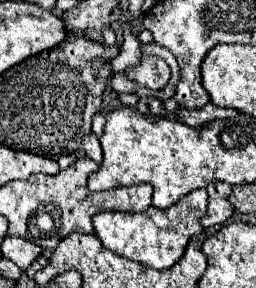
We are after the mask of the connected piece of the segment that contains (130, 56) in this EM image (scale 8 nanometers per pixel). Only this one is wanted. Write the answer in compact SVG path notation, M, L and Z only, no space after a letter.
M122 22L120 24L123 32L123 40L119 55L112 60L112 68L115 73L124 72L131 66L137 65L141 59L140 42L138 38L130 32L130 24Z

